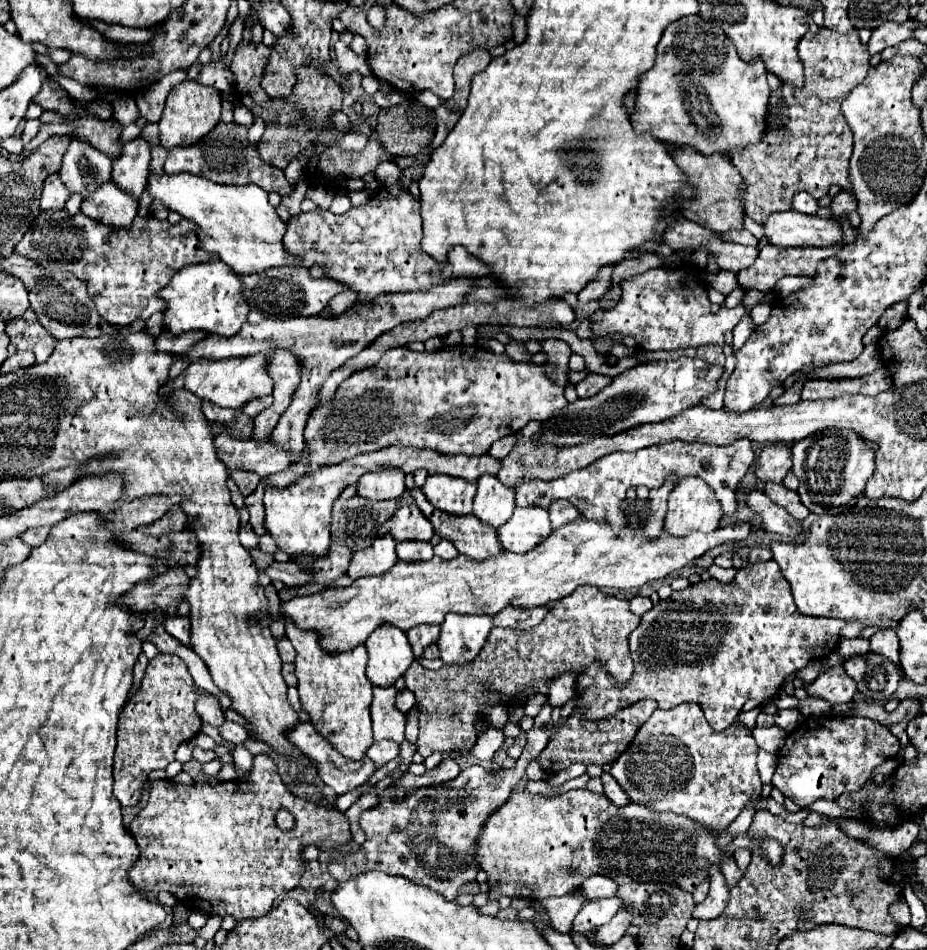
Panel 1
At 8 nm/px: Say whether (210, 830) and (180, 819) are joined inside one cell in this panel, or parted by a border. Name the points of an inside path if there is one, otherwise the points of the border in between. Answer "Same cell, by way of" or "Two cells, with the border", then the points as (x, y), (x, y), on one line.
Same cell, by way of (190, 818)

